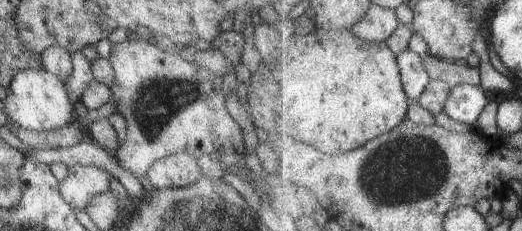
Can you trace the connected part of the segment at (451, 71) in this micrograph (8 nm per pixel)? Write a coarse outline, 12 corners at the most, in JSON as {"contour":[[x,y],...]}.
{"contour":[[425,53],[432,80],[452,88],[481,84],[479,68]]}

